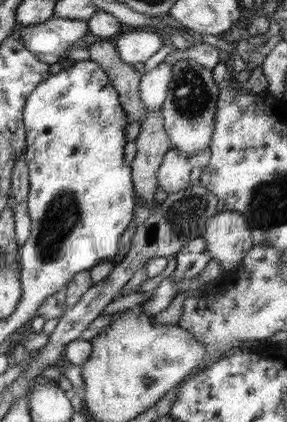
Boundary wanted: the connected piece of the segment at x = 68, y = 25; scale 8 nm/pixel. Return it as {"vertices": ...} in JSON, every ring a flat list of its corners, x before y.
{"vertices":[[52,18,45,23,24,26,18,37,33,55,51,65,63,59,65,52,84,37,88,29,87,21]]}

